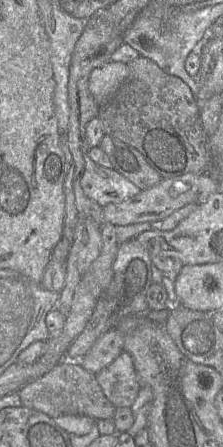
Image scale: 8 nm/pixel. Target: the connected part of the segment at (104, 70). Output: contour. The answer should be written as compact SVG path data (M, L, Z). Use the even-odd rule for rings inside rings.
M110 61L92 70L89 91L98 105L107 102L124 84L129 76L126 63Z

